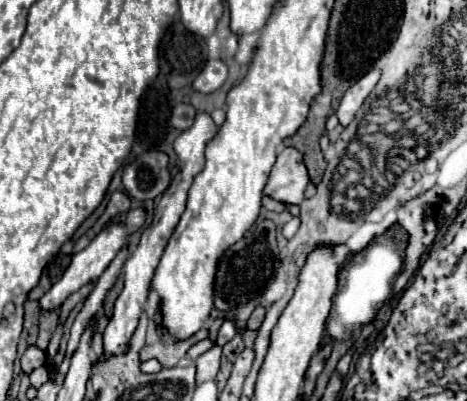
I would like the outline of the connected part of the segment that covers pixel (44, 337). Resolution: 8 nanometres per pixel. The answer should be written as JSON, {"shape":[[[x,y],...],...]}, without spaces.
{"shape":[[[55,308],[55,310],[45,310],[39,314],[39,338],[37,338],[37,348],[41,348],[45,354],[47,354],[47,346],[51,342],[51,336],[53,332],[57,330],[57,322],[59,322],[59,314],[61,314],[61,308]]]}

